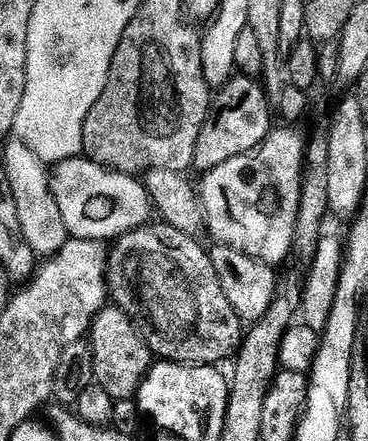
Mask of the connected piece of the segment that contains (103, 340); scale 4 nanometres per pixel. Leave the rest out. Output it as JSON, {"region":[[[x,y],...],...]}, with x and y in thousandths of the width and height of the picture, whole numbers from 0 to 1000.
{"region":[[[315,696],[283,698],[247,730],[242,780],[255,828],[255,862],[293,889],[313,914],[345,909],[370,898],[399,844],[410,839],[416,812],[410,791],[380,748],[351,741],[345,712]]]}

